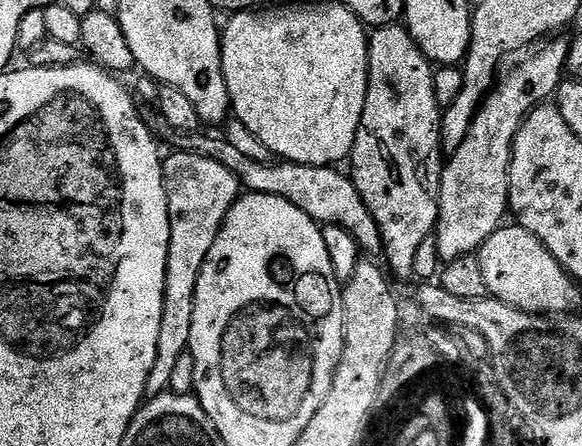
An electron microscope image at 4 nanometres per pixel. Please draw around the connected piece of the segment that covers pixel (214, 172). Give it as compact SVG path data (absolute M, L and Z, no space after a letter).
M174 151L174 156L164 157L161 169L165 179L167 210L169 211L169 253L165 271L165 297L163 298L163 322L159 322L159 342L155 354L155 366L147 378L146 393L166 391L171 382L171 373L179 358L189 351L191 318L195 314L195 290L203 262L215 238L231 210L231 206L242 195L241 183L219 162L203 158L197 152Z

